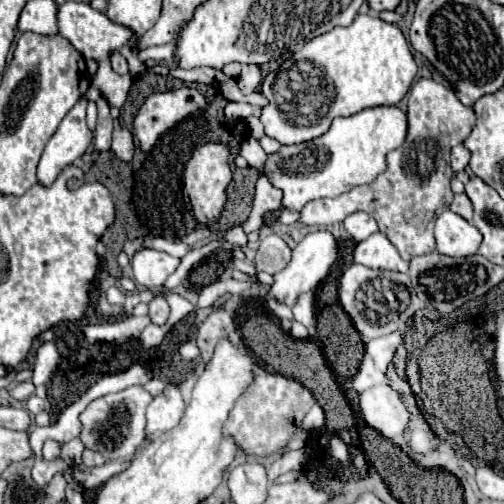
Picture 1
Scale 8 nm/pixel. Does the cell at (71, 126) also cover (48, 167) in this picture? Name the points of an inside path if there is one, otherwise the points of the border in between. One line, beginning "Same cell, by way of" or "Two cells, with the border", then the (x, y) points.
Same cell, by way of (61, 147)

